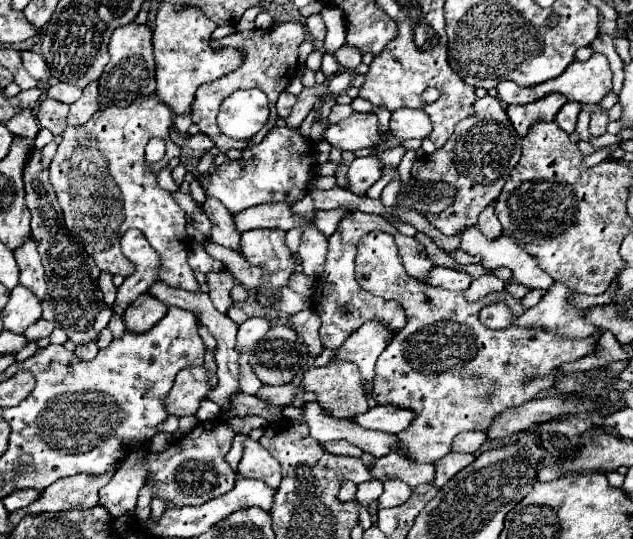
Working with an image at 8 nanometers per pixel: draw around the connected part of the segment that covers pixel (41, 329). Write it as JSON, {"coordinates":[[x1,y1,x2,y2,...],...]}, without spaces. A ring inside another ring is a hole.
{"coordinates":[[40,318,40,320,38,320,38,322,34,322,30,328,26,328,24,336,26,336,28,340,40,340,40,338,50,336,54,328,56,328,56,324,54,324,54,322,48,322,48,320]]}

